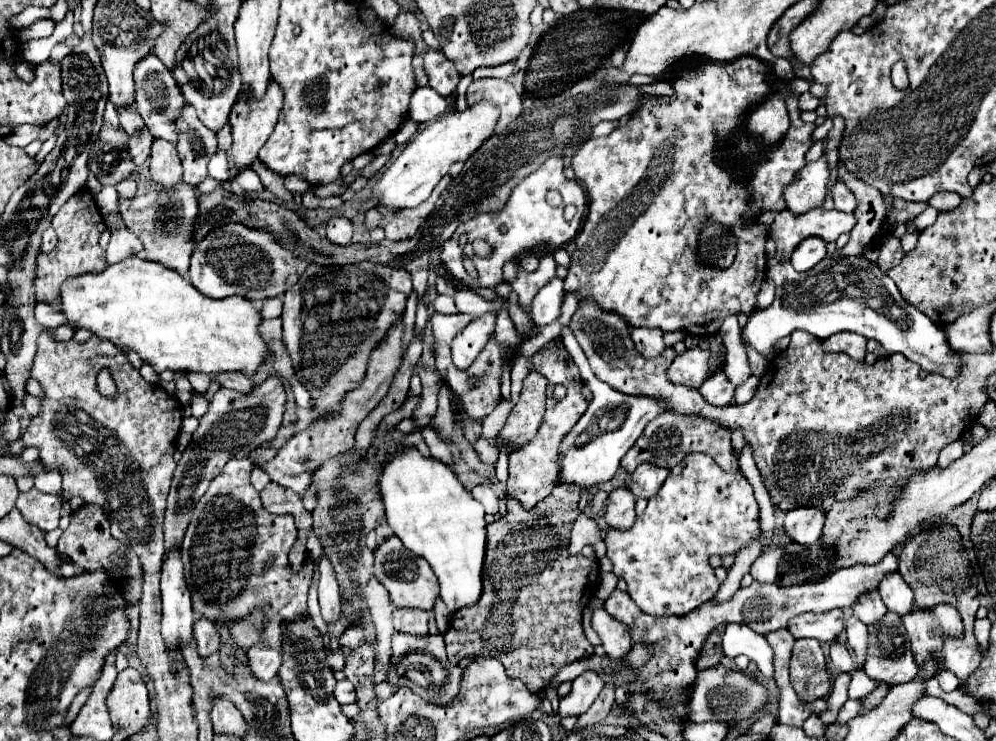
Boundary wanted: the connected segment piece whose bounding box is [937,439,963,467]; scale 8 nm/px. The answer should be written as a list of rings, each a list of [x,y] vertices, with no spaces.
[[[957,439],[955,443],[951,443],[951,445],[947,445],[943,451],[941,451],[941,455],[939,455],[939,467],[947,467],[951,461],[955,461],[955,459],[959,459],[963,455],[963,441],[961,439]]]

